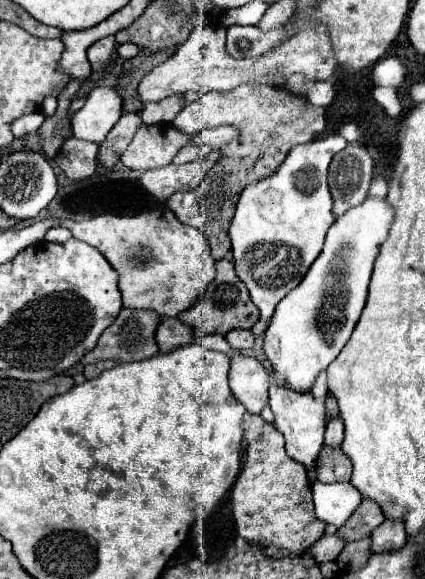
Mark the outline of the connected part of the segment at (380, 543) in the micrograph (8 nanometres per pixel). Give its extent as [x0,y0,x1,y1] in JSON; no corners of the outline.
[371,520,407,552]

